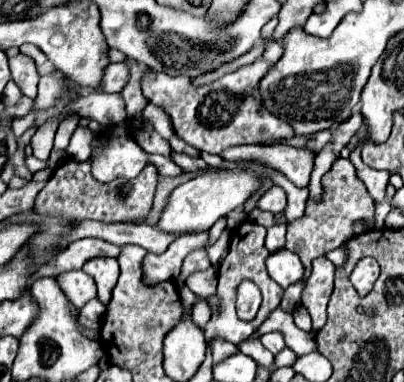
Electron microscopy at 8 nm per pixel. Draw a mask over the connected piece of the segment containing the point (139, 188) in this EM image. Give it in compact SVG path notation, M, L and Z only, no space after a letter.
M67 160L61 164L47 186L35 198L35 210L39 214L55 214L73 220L99 220L99 222L141 222L153 204L153 194L157 186L155 166L147 166L135 180L117 178L113 182L101 184L91 176L91 164L77 164Z

